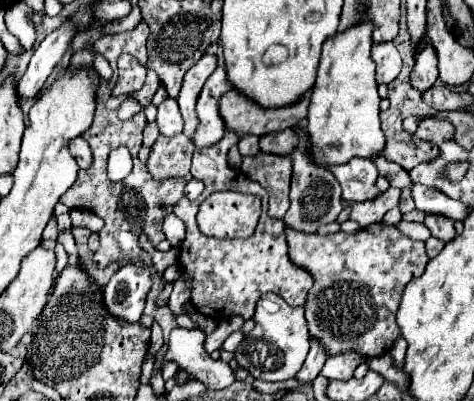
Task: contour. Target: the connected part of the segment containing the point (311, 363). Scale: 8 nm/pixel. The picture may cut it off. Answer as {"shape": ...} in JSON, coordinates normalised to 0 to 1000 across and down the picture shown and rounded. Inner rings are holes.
{"shape":[[[654,843],[654,858],[658,858],[658,868],[650,878],[650,893],[646,893],[633,933],[624,933],[624,943],[641,948],[641,953],[658,953],[675,933],[684,903],[692,893],[692,878],[688,878],[688,868],[684,868],[684,858],[675,848]]]}

